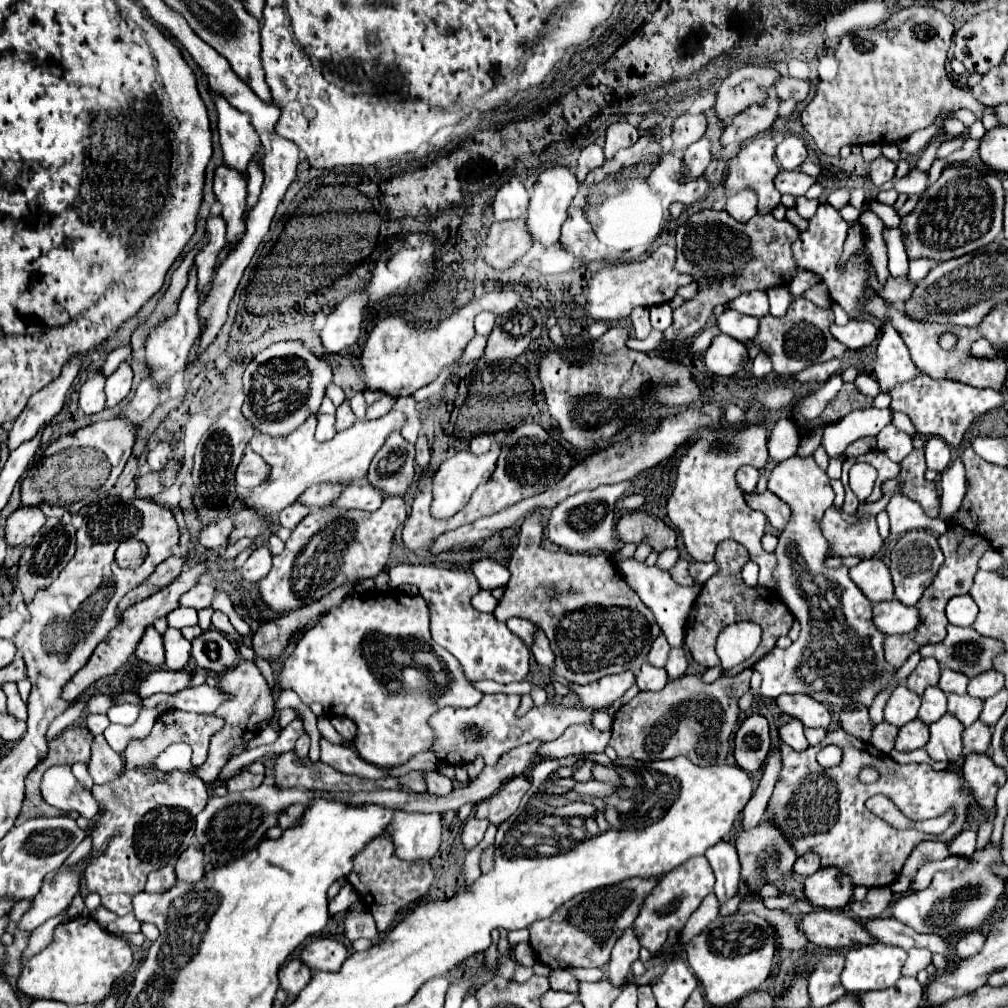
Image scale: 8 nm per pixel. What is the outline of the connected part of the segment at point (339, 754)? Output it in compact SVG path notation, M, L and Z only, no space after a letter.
M321 738L321 760L335 766L337 770L345 774L355 774L361 778L387 778L387 770L377 768L375 764L365 762L353 748L345 746L335 746Z

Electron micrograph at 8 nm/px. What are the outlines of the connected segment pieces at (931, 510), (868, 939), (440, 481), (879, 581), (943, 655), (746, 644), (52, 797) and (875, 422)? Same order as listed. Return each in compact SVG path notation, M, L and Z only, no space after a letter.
M913 450L903 462L901 462L901 472L897 478L891 478L887 482L883 482L881 490L883 494L895 494L899 484L903 484L899 488L899 492L915 502L921 504L921 508L925 510L927 516L937 518L939 514L939 494L937 494L937 486L933 482L925 480L925 456L923 450Z
M815 910L803 916L801 930L807 932L809 942L821 948L851 948L877 942L863 924L833 910Z
M491 450L483 456L473 456L471 452L457 452L455 456L451 456L449 460L445 460L435 476L433 476L433 502L431 502L431 516L433 518L451 518L453 514L457 514L459 510L463 510L471 498L471 494L475 492L475 488L483 482L487 482L493 474L495 462L497 462L499 452Z
M879 558L861 560L857 566L849 568L849 578L873 604L895 600L889 568Z
M949 624L947 636L939 644L927 644L919 652L923 658L935 658L941 668L951 664L951 670L975 678L993 668L993 658L1003 652L1003 642L983 636L971 626L959 628Z
M735 622L721 630L717 636L717 656L721 660L719 668L709 668L701 674L705 682L713 682L717 676L721 676L723 668L733 668L747 660L759 646L761 640L761 628L753 622Z
M53 766L43 774L41 794L47 804L65 810L79 812L83 818L93 820L97 816L97 800L87 788L77 784L69 766Z
M861 408L849 412L837 424L829 424L823 432L821 446L829 458L843 458L845 448L861 436L877 436L893 420L891 410L885 408Z

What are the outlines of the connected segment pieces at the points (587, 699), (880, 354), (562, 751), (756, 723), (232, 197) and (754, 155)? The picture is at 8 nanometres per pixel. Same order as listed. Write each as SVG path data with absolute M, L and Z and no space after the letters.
M621 672L621 674L613 674L613 676L605 676L597 682L585 684L585 686L573 686L573 692L579 696L581 704L585 710L599 710L599 708L607 708L611 702L619 700L627 688L631 688L635 684L635 676L633 672Z
M885 324L877 346L877 362L873 374L881 384L881 392L887 392L897 382L905 382L911 380L911 376L921 374L921 370L913 364L901 336L897 336L897 330L889 328L889 324Z
M573 724L557 740L541 746L539 758L563 758L571 754L603 752L609 744L611 732L601 732L593 724Z
M751 714L743 720L735 734L735 760L737 766L749 774L757 774L771 748L769 724L761 714Z
M219 166L215 170L215 196L223 204L223 220L227 224L227 244L239 244L245 234L245 208L247 208L247 182L237 176L233 168Z
M757 136L741 148L741 152L733 158L733 162L729 162L729 170L723 180L723 188L727 192L739 192L739 190L751 188L759 198L759 202L757 202L759 214L771 214L781 204L781 194L777 192L777 188L773 184L779 170L781 168L775 162L775 140L771 136Z

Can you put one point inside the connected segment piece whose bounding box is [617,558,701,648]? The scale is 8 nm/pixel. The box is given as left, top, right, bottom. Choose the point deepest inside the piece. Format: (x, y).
(670, 603)

